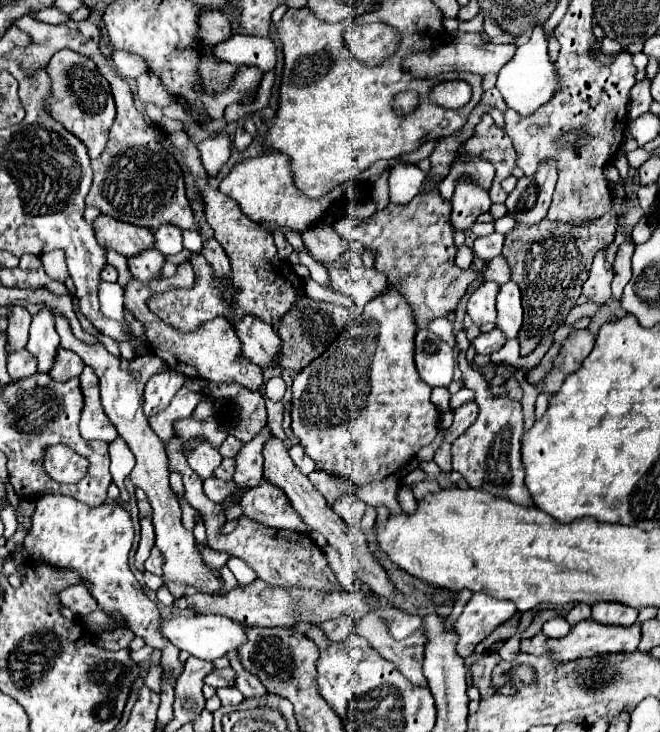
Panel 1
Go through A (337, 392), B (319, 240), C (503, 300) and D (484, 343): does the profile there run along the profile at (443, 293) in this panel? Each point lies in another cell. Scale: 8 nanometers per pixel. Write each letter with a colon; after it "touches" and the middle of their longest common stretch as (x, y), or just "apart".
A: touches (407, 302)
B: touches (338, 233)
C: apart
D: apart

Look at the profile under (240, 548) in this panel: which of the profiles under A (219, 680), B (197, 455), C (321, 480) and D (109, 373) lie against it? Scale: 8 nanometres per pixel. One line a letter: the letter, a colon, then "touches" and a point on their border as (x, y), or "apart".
A: apart
B: touches (188, 463)
C: apart
D: touches (166, 455)

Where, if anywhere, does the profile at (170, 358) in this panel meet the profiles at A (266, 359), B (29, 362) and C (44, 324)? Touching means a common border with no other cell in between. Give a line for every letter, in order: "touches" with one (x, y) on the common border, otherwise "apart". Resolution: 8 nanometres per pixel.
A: touches (242, 346)
B: apart
C: apart

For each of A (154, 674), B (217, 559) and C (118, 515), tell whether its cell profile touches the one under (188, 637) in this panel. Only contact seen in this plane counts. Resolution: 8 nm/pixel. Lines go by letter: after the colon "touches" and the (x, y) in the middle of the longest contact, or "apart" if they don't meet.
A: apart
B: apart
C: touches (167, 637)

